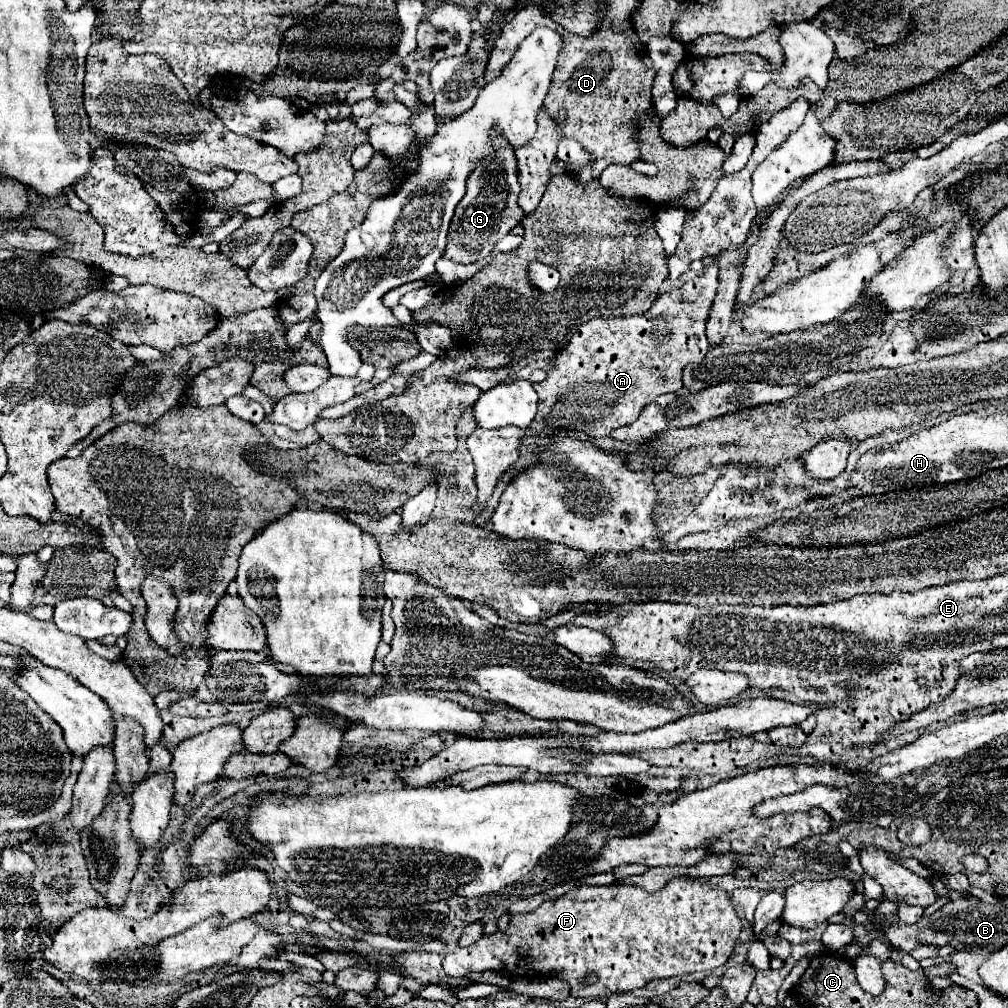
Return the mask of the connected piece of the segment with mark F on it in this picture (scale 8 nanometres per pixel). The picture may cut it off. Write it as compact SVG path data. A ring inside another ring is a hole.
M673 879L671 883L667 883L661 891L655 893L647 893L645 889L637 887L637 885L623 885L623 883L611 883L611 885L579 885L573 887L571 891L567 891L563 897L557 897L555 901L543 901L537 909L529 911L529 913L515 913L509 919L509 927L507 931L497 931L493 935L483 935L481 939L469 945L468 947L459 947L455 953L445 955L443 959L443 971L449 977L465 977L473 971L501 971L503 975L525 975L525 977L535 977L535 975L555 975L561 977L565 981L571 983L571 995L577 997L601 997L601 995L611 995L611 993L625 993L625 991L635 991L645 987L649 981L655 979L665 979L665 977L675 977L675 975L685 975L685 973L695 973L695 971L711 971L717 969L721 965L727 963L735 941L739 939L741 933L741 919L737 917L737 911L733 907L731 897L719 889L715 883L703 883L697 879ZM595 973L601 979L601 985L589 985L585 983L585 977Z

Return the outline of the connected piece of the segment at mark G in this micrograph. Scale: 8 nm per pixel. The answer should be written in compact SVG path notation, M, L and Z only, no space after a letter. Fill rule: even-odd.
M497 139L501 151L497 157L481 159L479 167L471 173L467 181L467 193L455 209L455 215L449 225L449 239L445 245L445 255L453 263L475 263L481 257L487 257L495 243L503 239L515 225L519 225L523 213L517 205L519 181L517 181L517 159L515 151L505 143L505 139Z

